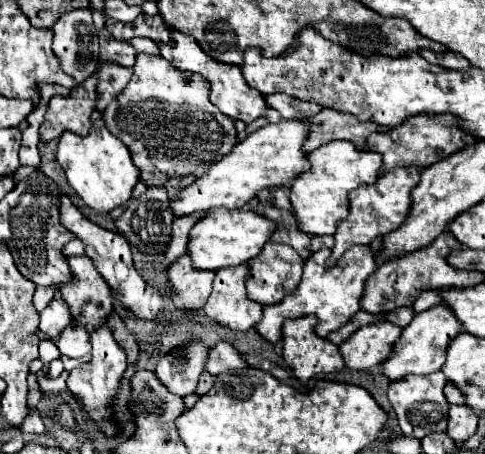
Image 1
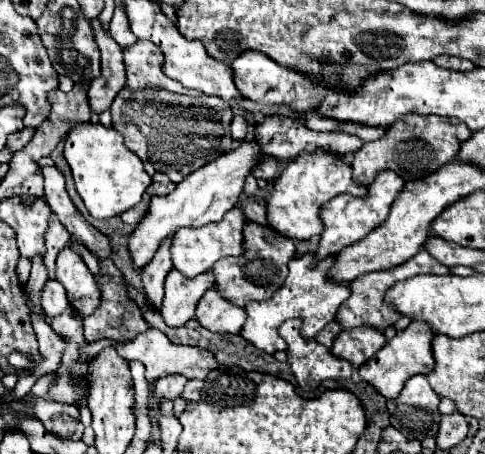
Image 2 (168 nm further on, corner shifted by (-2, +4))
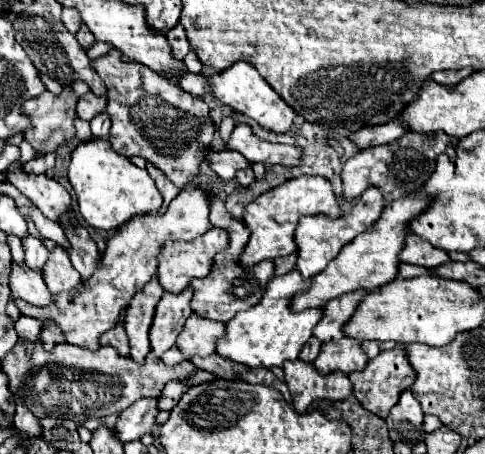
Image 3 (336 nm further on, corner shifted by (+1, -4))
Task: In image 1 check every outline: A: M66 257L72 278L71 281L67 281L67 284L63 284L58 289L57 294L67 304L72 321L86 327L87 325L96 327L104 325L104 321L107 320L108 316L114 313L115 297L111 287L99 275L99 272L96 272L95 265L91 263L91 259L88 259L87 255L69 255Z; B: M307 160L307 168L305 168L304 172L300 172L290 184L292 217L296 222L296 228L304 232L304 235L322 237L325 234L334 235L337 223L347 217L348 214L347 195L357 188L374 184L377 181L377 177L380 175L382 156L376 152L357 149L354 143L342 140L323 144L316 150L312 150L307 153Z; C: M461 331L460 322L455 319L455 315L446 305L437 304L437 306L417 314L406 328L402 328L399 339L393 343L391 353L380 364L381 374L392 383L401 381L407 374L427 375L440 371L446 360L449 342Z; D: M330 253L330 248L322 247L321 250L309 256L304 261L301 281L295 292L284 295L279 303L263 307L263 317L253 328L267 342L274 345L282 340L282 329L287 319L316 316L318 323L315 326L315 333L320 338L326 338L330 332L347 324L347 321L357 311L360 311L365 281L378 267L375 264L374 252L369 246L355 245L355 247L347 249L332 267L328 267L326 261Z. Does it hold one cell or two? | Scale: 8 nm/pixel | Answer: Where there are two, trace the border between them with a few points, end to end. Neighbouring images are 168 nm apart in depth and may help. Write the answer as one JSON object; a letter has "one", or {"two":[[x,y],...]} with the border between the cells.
{"A":"one","B":"one","C":"one","D":"one"}

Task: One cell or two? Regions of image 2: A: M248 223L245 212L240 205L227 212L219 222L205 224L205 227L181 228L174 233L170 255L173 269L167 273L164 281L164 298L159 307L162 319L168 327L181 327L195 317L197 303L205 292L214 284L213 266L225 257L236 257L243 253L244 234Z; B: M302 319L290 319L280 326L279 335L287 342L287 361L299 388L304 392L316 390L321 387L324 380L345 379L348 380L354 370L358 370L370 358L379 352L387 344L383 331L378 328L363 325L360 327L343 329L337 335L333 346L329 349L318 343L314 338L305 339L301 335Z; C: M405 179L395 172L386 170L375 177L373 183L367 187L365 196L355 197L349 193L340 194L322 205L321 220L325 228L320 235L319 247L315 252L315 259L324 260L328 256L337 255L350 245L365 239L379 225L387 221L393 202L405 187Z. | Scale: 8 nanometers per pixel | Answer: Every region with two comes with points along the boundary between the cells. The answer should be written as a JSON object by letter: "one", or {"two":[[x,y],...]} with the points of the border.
{"A":{"two":[[174,268],[189,277],[211,271]]},"B":{"two":[[330,348],[335,355],[346,359],[354,369]]},"C":"one"}

